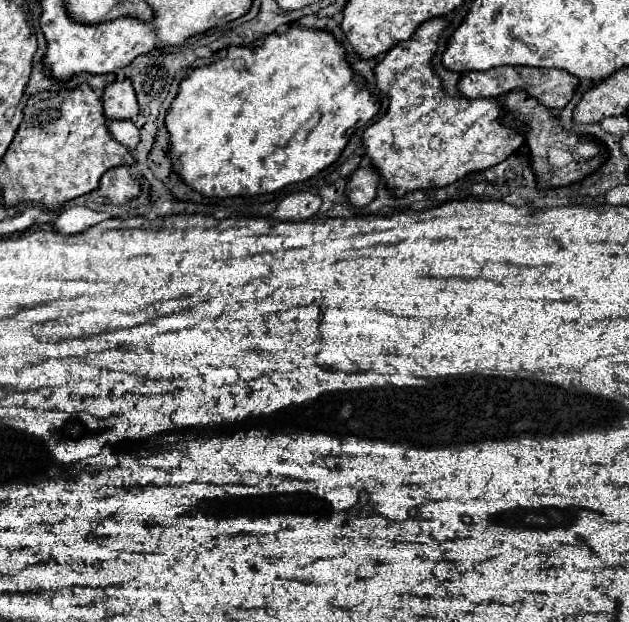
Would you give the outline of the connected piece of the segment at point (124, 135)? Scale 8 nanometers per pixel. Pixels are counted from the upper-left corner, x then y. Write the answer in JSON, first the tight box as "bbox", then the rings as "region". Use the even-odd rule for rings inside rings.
{"bbox":[107,120,139,150],"region":[[[115,120],[115,122],[107,122],[107,128],[111,132],[111,136],[121,142],[123,146],[127,146],[129,150],[133,150],[139,144],[139,130],[133,124],[133,120]]]}

